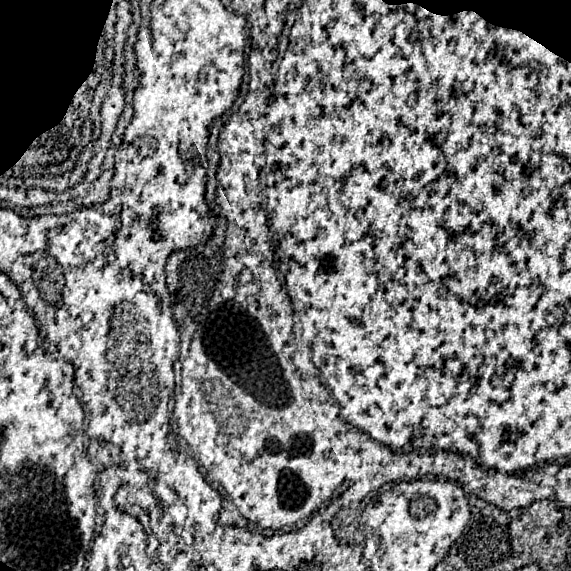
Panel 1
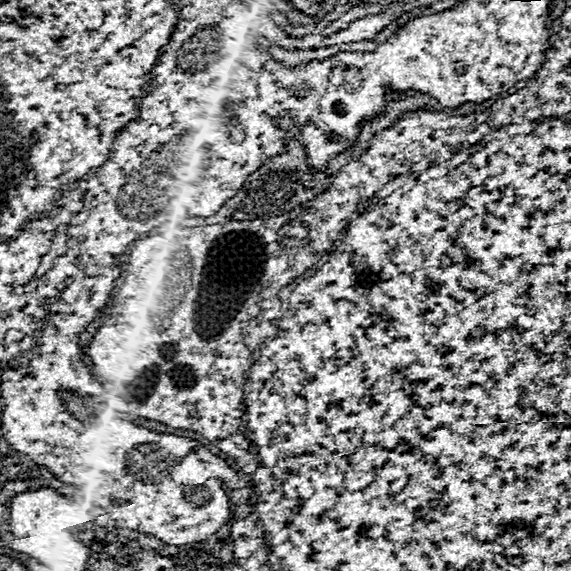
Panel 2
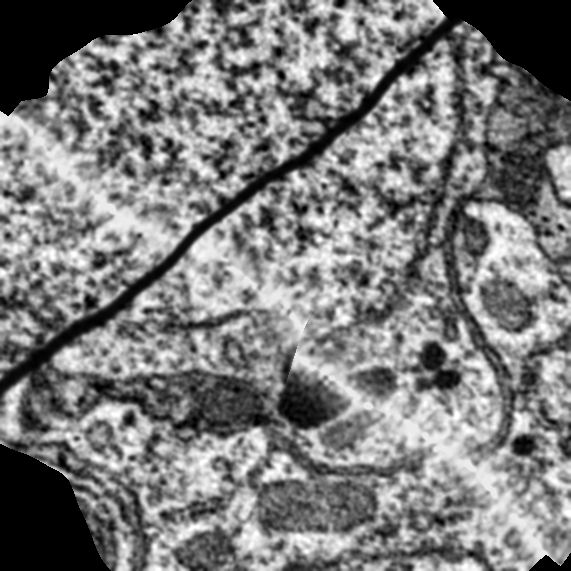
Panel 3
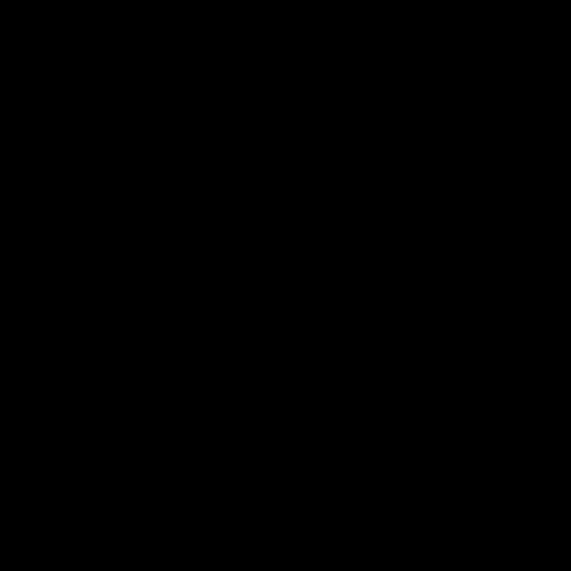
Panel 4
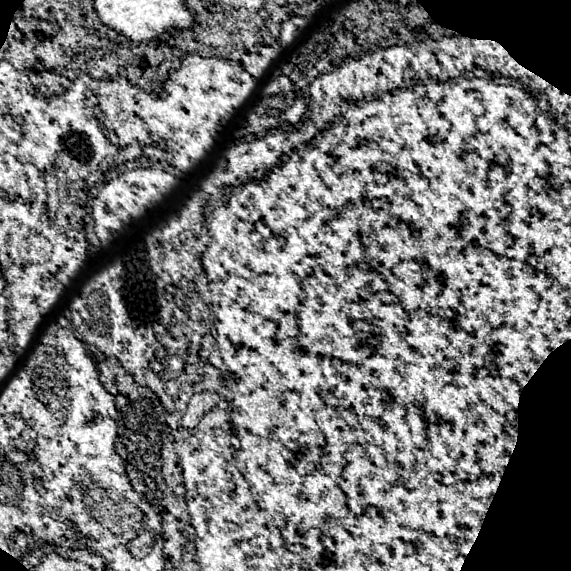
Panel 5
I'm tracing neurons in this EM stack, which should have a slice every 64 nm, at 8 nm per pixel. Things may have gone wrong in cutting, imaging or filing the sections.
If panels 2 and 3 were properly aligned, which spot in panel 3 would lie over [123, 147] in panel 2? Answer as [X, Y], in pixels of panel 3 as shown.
[329, 551]

